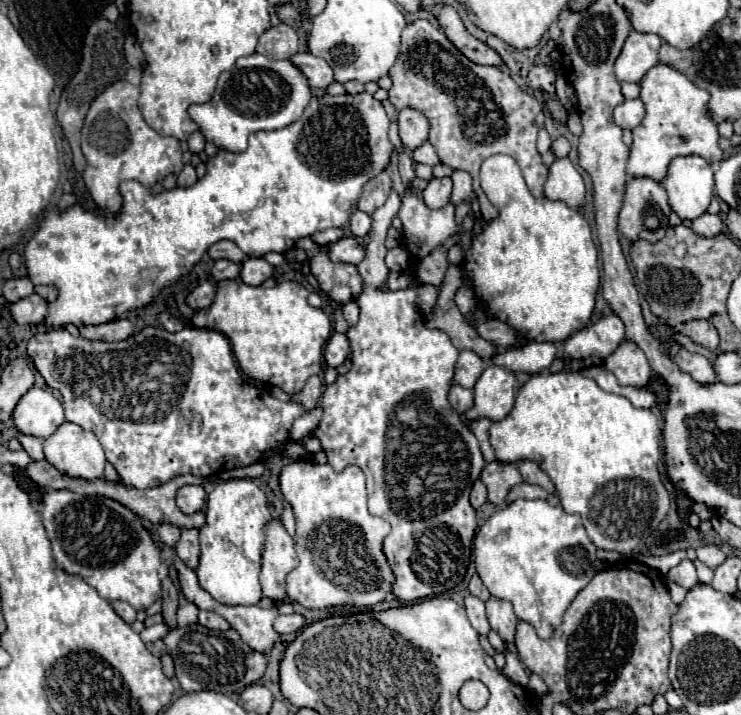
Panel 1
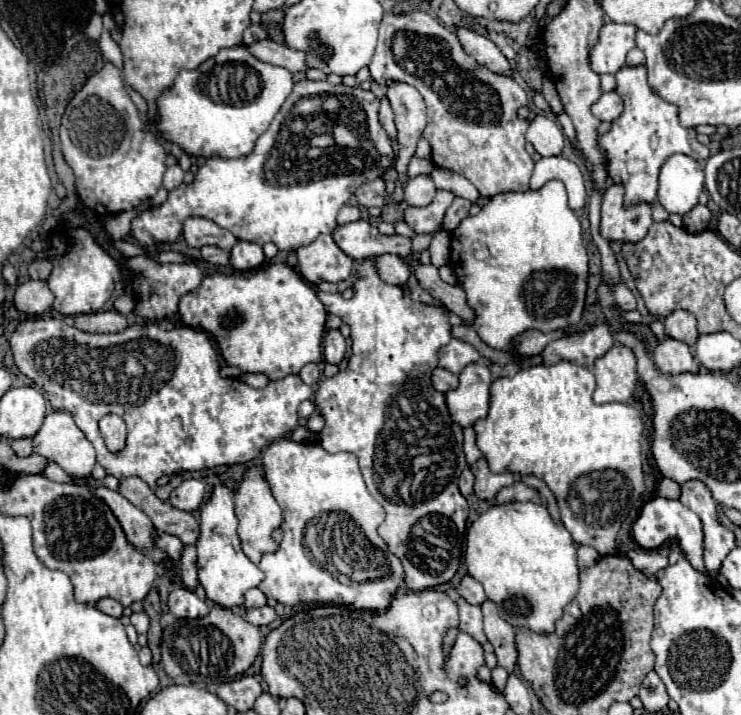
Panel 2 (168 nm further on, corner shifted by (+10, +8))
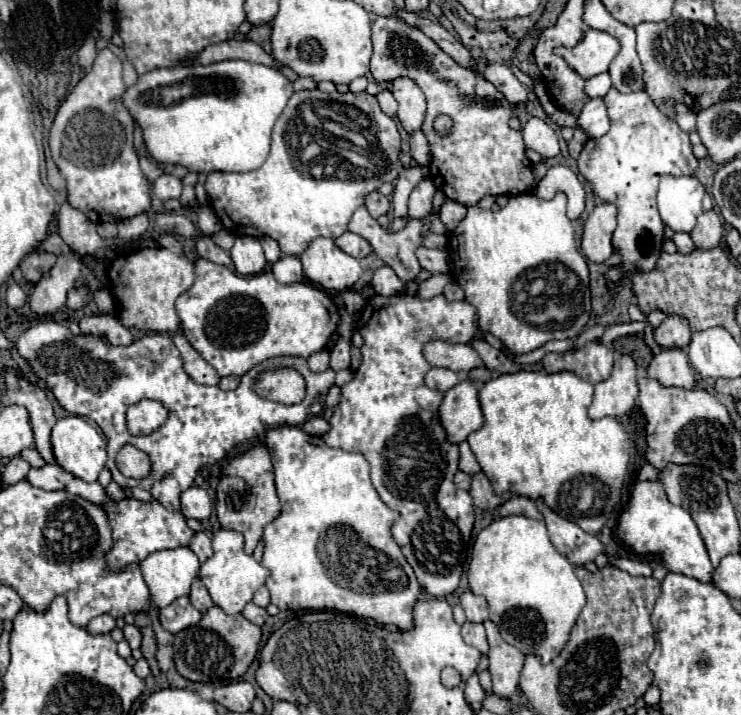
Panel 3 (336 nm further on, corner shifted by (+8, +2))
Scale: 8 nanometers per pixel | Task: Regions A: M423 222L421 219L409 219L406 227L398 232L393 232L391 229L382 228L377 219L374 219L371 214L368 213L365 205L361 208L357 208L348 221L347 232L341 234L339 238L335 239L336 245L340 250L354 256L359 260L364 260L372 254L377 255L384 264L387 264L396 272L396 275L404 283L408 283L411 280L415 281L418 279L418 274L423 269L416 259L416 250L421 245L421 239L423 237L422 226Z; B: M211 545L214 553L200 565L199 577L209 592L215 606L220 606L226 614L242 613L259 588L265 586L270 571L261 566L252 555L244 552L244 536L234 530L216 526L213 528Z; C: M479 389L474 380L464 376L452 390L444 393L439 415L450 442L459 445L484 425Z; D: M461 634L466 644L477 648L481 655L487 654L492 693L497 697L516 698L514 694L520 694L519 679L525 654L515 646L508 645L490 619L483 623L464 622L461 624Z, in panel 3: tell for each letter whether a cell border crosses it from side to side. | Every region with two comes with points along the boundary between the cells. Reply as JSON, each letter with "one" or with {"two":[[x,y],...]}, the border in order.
{"A":{"two":[[347,231],[358,233],[369,244],[373,253]]},"B":"one","C":"one","D":{"two":[[483,623],[488,645],[487,653]]}}

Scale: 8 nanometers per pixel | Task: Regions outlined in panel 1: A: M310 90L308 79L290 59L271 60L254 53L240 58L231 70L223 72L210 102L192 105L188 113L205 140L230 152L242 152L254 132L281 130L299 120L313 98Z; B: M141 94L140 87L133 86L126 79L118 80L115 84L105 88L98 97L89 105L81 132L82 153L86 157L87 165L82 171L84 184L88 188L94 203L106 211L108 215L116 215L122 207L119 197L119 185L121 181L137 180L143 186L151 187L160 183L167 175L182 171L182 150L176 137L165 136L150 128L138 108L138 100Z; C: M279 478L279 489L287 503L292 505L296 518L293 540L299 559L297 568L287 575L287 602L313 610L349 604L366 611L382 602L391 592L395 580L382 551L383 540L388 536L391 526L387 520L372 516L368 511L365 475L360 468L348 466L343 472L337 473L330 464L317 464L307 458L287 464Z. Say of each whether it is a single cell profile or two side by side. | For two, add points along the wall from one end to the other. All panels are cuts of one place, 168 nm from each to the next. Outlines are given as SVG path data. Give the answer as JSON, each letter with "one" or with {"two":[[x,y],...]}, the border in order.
{"A":"one","B":"one","C":"one"}

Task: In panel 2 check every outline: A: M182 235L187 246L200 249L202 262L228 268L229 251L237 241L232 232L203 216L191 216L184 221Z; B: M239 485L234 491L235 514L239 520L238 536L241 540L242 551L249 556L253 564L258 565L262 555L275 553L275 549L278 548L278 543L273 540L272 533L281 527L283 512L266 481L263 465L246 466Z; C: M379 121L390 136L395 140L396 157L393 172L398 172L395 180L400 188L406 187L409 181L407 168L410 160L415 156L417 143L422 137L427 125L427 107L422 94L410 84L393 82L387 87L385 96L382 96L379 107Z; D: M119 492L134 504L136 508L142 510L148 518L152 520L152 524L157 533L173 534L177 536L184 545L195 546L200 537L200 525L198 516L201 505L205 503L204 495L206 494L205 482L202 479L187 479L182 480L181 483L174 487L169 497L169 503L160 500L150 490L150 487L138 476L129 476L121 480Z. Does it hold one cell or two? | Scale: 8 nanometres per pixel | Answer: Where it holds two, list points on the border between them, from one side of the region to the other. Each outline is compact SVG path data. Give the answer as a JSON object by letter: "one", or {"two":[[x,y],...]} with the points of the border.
{"A":{"two":[[200,249],[206,244],[212,244],[218,245],[228,252]]},"B":"one","C":{"two":[[385,95],[394,115],[395,141]]},"D":{"two":[[169,504],[178,510],[189,511],[195,514]]}}

